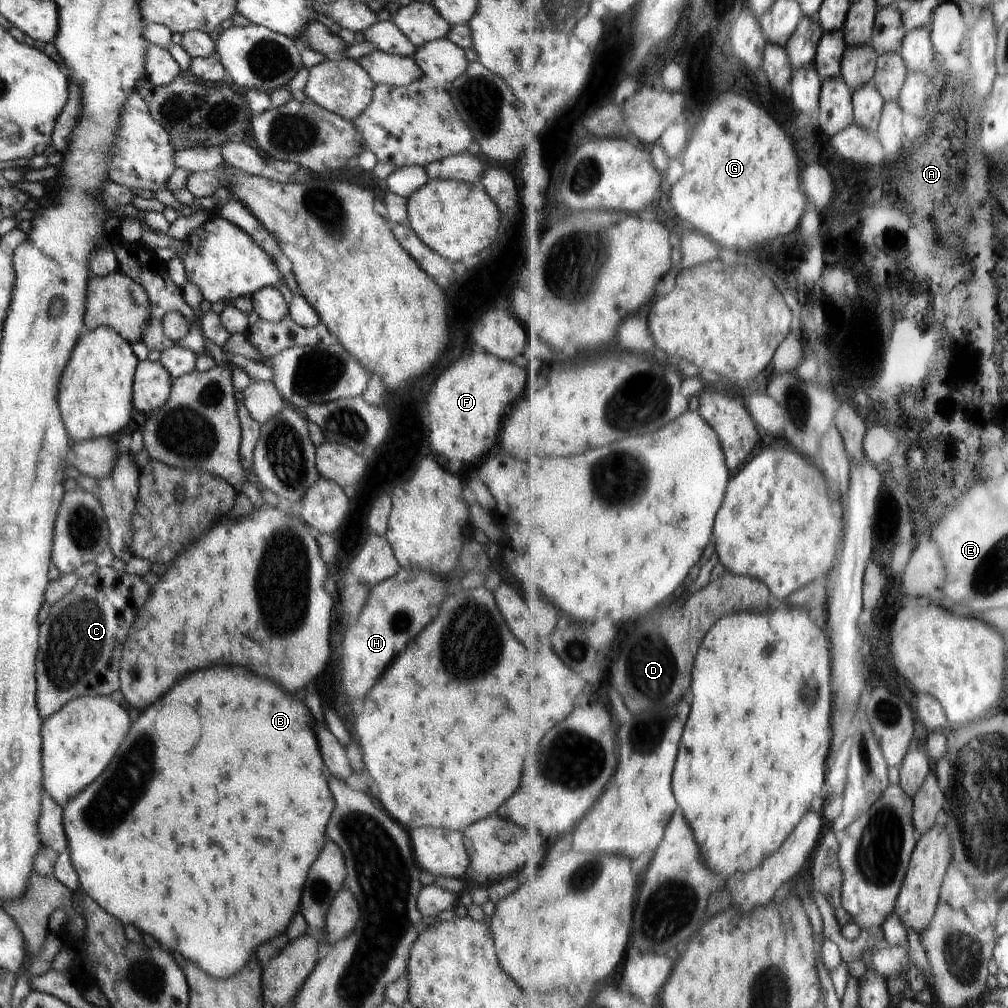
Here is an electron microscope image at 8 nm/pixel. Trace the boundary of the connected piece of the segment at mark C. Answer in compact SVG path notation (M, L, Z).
M100 567L52 605L46 622L39 625L38 660L35 664L36 708L41 720L64 704L82 697L110 697L120 688L122 647L130 626L150 594L142 576L112 567Z

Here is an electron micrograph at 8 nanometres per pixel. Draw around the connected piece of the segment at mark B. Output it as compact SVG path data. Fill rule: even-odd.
M214 666L190 672L188 676L180 678L180 682L174 684L170 692L166 692L158 702L148 706L138 716L138 720L131 722L130 730L110 761L110 766L106 766L106 770L92 784L63 806L62 826L68 839L72 866L78 875L79 890L82 890L82 894L90 896L102 910L120 918L124 924L134 924L138 930L154 936L168 950L178 950L184 958L196 962L202 970L206 970L208 976L219 979L230 978L238 973L236 970L240 970L246 964L250 952L254 952L260 946L260 942L282 934L288 922L292 920L294 912L300 910L302 886L306 882L312 862L318 858L326 842L326 824L336 806L322 768L324 760L320 756L320 748L314 736L312 716L308 716L308 708L304 702L294 700L294 696L282 692L282 688L272 680L262 678L250 670L244 670L242 666ZM172 706L176 710L180 706L188 706L198 714L200 740L188 752L174 752L162 740L148 740L148 722L152 722L150 716L154 714L158 716L160 712L164 714L164 710ZM170 832L172 840L178 846L170 846Z

